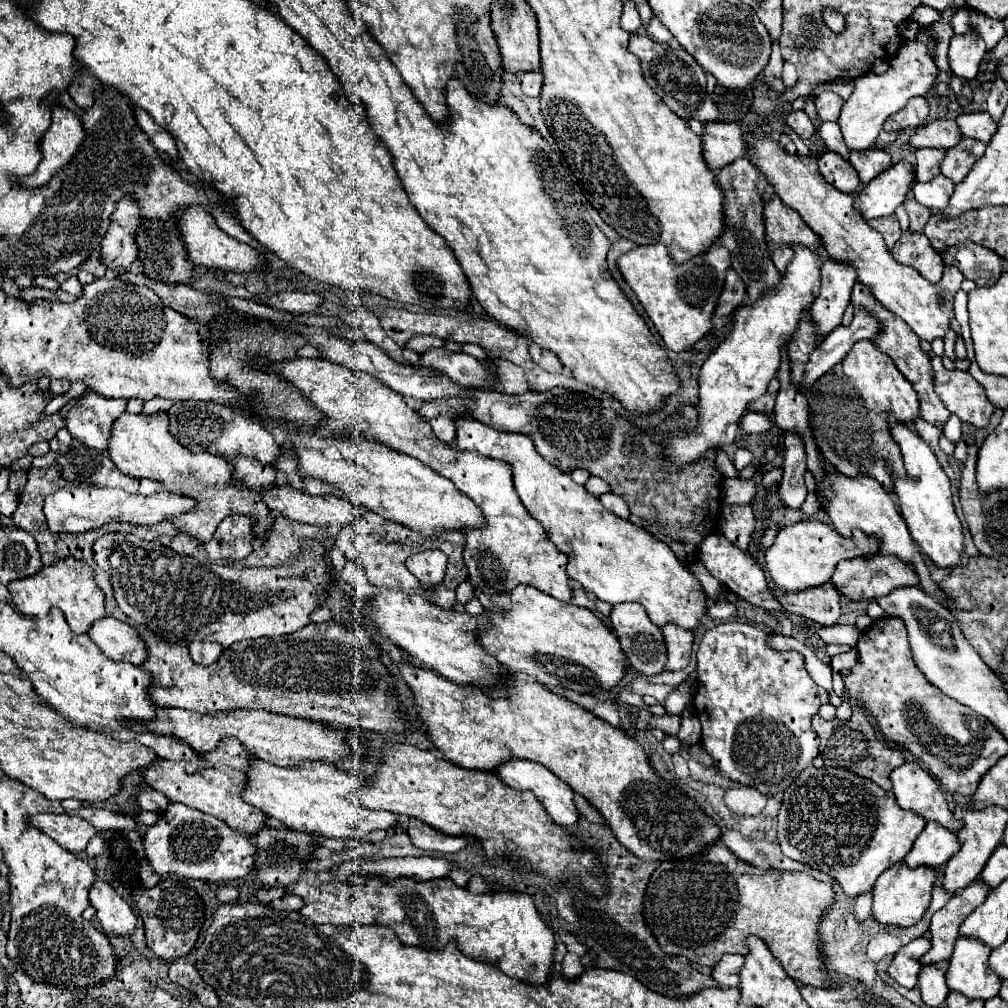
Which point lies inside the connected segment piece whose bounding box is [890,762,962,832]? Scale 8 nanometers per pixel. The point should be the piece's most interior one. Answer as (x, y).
(915, 790)

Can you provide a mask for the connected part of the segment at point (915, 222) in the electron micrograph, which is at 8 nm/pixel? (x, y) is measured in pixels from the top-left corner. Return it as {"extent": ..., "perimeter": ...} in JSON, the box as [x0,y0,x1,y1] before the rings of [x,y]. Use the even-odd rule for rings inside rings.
{"extent":[902,198,930,232],"perimeter":[[[914,198],[904,200],[902,204],[910,216],[910,232],[922,232],[928,218],[930,218],[930,208],[924,208],[922,204],[918,204]]]}

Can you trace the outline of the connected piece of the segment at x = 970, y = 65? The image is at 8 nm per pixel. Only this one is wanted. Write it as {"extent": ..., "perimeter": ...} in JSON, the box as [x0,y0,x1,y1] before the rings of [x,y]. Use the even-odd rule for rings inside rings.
{"extent":[948,34,986,80],"perimeter":[[[968,34],[968,36],[954,36],[950,40],[950,50],[948,50],[948,62],[952,72],[958,78],[972,80],[976,78],[980,64],[986,56],[986,46],[984,40]]]}

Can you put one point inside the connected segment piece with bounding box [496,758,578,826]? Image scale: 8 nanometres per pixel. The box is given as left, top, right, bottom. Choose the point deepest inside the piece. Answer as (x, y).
(556, 797)

